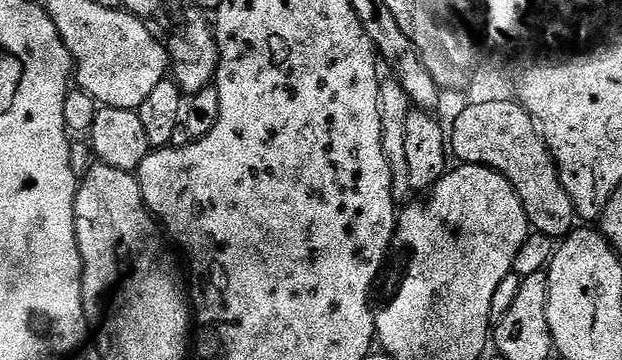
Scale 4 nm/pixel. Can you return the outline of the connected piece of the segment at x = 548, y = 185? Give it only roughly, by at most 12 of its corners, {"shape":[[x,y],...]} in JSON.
{"shape":[[470,104],[448,134],[502,174],[531,227],[575,229],[558,166],[523,106]]}

